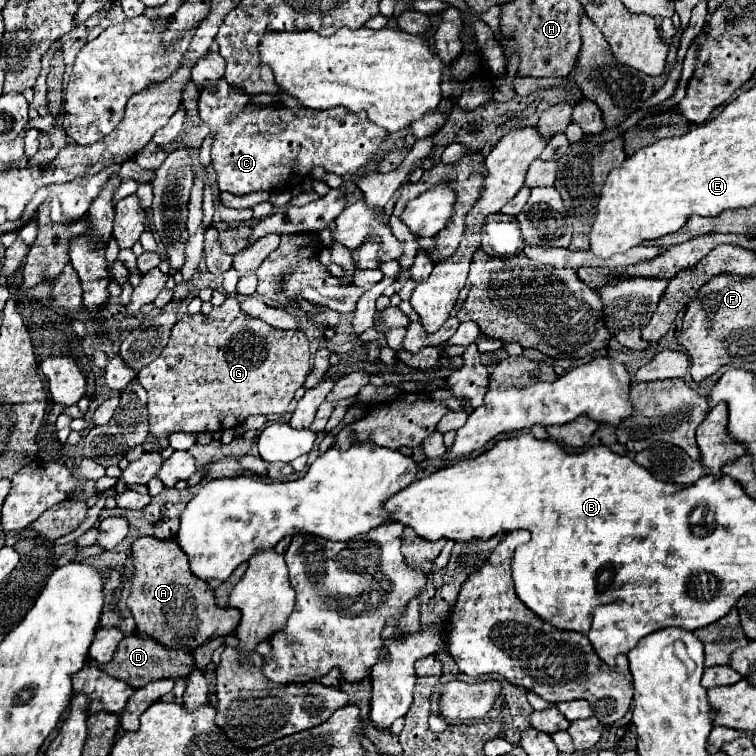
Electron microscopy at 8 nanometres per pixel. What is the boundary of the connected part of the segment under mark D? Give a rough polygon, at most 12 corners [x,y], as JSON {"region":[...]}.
{"region":[[128,636],[106,674],[142,688],[160,678],[186,678],[188,650],[166,648],[150,636]]}

